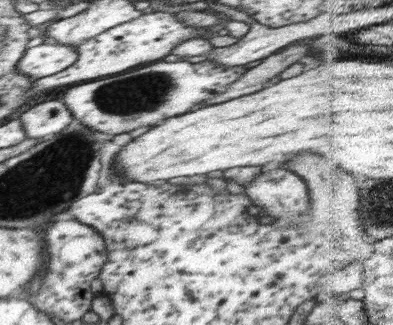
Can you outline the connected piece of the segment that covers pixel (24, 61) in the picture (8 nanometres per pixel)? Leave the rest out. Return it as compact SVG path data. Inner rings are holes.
M46 42L17 54L16 71L22 76L42 78L64 71L76 62L78 47L69 44L48 44Z

